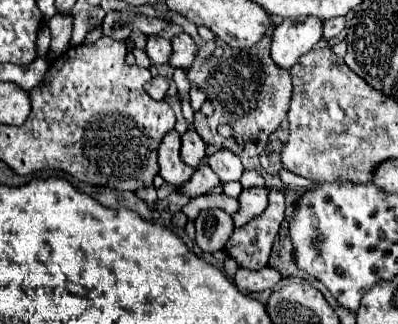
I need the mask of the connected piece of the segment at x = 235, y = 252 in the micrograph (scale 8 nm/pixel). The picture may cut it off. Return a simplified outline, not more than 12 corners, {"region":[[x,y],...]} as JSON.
{"region":[[269,189],[267,209],[235,229],[227,253],[263,269],[285,219],[285,195]]}

